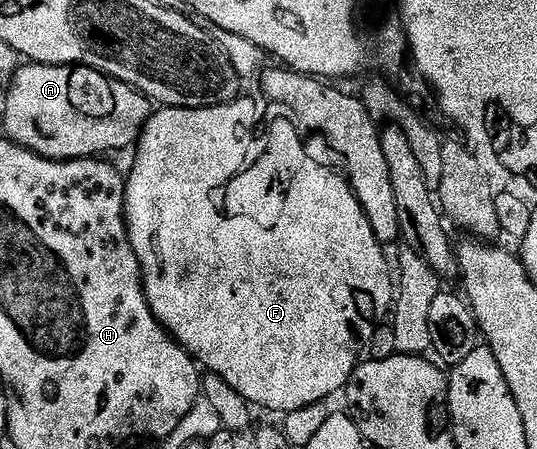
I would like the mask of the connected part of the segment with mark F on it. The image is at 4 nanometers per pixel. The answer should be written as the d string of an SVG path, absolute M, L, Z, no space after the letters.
M235 100L226 102L220 106L207 106L197 110L187 110L181 106L166 106L157 109L148 122L144 125L144 131L140 134L140 141L134 147L136 159L132 162L132 171L127 171L126 185L124 188L124 222L128 226L128 239L138 256L140 271L144 277L144 295L154 312L154 316L160 321L160 325L171 334L172 338L179 346L187 352L207 373L217 374L230 384L242 396L245 401L253 407L276 409L286 415L295 410L314 405L315 402L328 400L331 394L336 394L347 387L352 373L355 372L362 355L365 353L368 341L374 336L377 326L381 325L389 317L394 306L394 270L388 267L388 258L384 255L385 247L374 236L374 228L370 228L370 220L366 220L366 212L362 212L362 204L358 196L352 190L347 177L339 169L331 170L328 166L322 166L315 162L310 155L304 151L304 142L296 134L256 134L260 130L260 118L255 114L256 106L252 102L242 102Z

